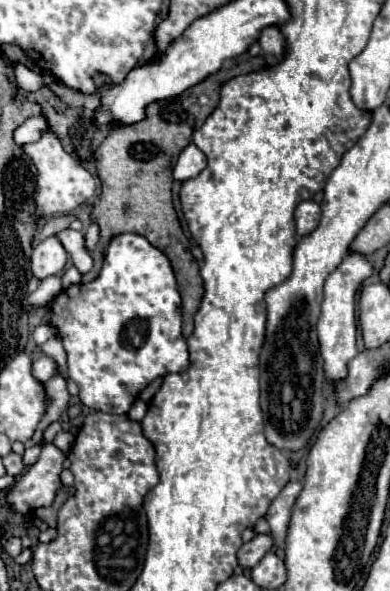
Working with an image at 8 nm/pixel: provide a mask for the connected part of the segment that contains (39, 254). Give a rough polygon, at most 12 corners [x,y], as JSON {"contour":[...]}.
{"contour":[[53,235],[31,257],[37,279],[63,273],[67,251]]}

